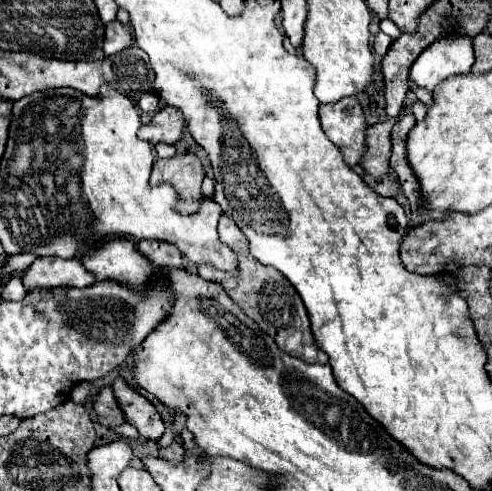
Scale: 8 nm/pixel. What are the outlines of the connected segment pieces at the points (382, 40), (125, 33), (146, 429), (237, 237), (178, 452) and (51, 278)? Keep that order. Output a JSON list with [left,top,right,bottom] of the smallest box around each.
[[373,32,393,56],[103,22,131,56],[113,376,165,440],[199,216,325,362],[159,444,183,462],[23,256,97,288]]

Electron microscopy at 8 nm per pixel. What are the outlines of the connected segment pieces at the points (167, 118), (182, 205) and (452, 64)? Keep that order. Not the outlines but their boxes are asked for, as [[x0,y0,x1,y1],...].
[[139,106,187,144],[151,152,205,214],[409,40,475,92]]

